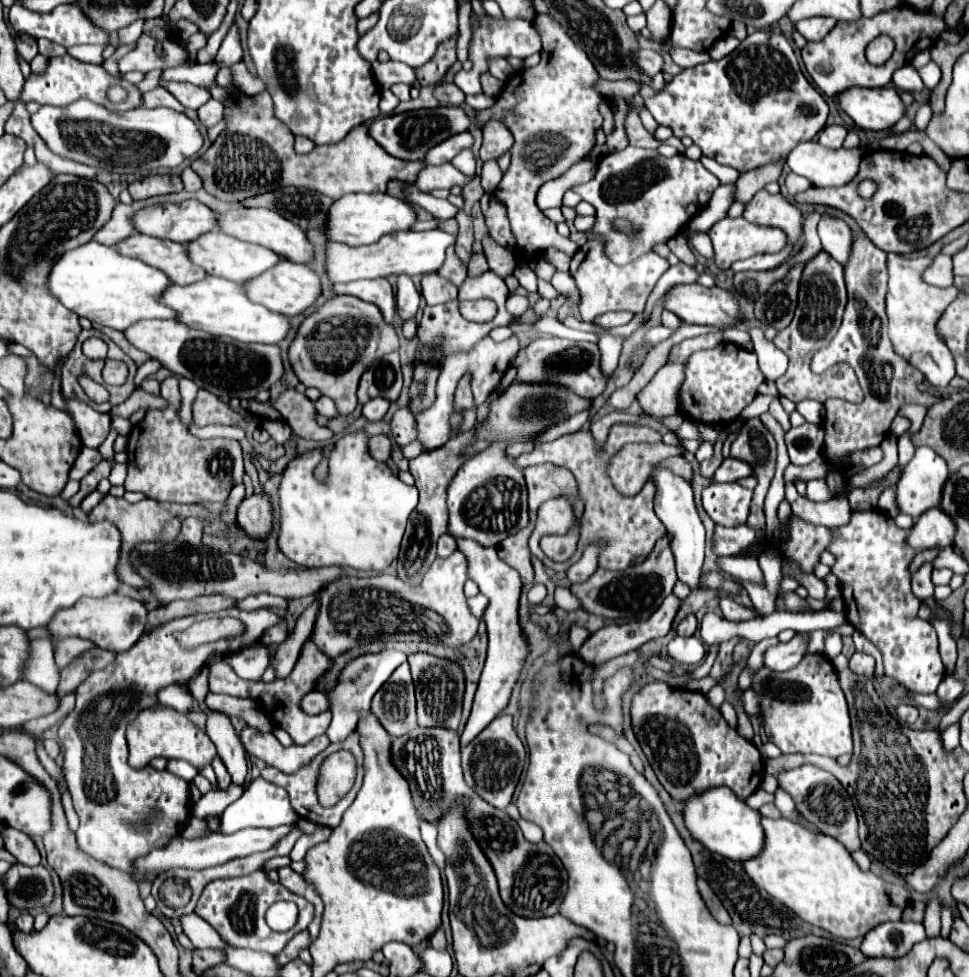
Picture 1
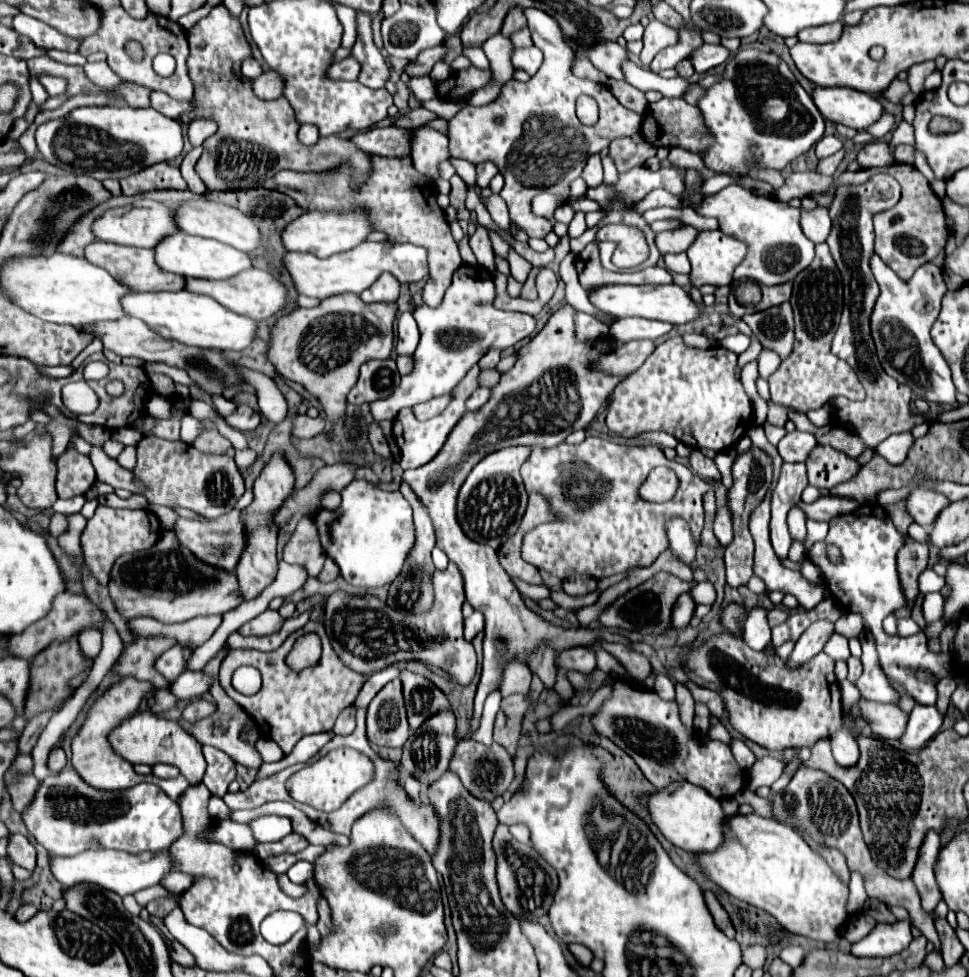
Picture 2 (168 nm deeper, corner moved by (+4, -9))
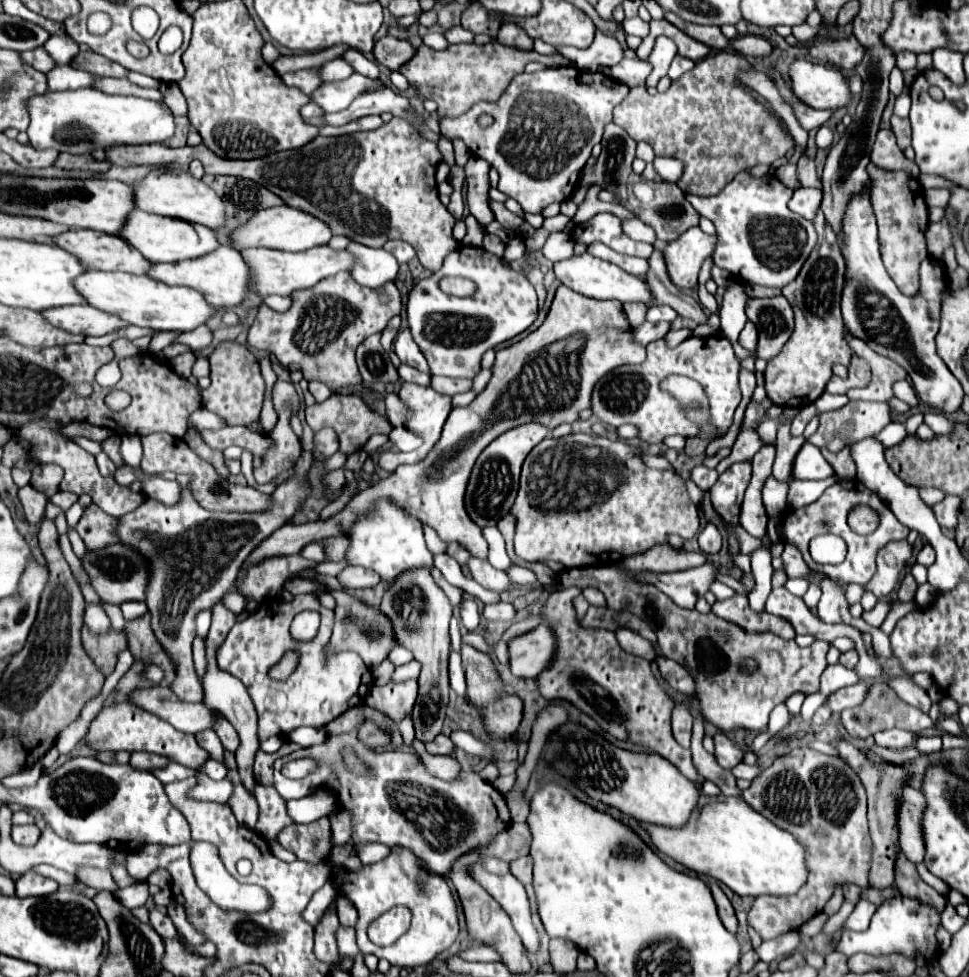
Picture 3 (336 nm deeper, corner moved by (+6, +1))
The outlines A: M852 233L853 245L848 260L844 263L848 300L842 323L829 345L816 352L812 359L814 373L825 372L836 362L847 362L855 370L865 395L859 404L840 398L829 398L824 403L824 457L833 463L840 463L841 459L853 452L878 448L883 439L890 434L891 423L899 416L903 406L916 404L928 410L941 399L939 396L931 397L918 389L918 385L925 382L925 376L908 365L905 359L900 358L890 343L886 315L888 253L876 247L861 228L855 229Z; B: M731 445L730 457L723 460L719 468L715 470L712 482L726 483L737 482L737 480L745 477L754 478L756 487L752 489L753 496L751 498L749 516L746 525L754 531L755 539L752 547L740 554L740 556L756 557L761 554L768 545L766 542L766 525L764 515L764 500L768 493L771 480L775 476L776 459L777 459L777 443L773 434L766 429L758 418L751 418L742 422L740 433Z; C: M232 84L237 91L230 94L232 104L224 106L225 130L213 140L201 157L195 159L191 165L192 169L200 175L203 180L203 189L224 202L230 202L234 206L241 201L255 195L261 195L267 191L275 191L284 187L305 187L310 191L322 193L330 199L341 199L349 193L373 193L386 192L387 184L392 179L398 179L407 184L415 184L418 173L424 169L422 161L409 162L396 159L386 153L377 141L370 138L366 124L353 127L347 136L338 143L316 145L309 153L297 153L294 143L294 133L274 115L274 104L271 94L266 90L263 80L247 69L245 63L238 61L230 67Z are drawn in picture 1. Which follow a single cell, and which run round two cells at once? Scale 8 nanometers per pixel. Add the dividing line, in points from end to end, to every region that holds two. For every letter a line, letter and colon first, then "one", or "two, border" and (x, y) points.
A: one
B: two, border (730, 456), (744, 461), (749, 466), (752, 475)
C: two, border (265, 90), (263, 89), (250, 95), (238, 92)

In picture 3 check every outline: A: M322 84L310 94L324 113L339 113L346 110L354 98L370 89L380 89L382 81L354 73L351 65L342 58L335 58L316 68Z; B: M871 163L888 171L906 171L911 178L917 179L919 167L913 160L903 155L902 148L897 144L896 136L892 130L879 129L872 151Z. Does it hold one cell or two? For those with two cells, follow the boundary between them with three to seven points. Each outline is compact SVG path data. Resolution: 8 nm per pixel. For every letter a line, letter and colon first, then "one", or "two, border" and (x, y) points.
A: two, border (353, 73), (344, 79), (322, 84)
B: one

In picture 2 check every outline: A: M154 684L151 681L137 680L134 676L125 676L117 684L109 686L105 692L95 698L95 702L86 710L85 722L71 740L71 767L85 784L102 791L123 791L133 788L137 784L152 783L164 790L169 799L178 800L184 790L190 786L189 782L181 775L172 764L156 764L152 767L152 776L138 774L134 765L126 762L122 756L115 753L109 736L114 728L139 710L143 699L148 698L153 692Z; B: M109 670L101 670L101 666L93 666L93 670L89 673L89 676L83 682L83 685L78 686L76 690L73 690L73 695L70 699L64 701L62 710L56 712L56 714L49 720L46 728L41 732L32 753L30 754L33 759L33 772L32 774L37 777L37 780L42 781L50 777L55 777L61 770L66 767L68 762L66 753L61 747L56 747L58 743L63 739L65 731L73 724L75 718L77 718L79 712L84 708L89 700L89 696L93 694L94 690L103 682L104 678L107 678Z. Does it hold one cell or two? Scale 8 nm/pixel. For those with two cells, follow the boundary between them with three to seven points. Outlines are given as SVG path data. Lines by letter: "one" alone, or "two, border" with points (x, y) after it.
A: two, border (180, 775), (174, 778), (152, 776)
B: two, border (55, 747), (47, 755), (47, 764), (58, 773)

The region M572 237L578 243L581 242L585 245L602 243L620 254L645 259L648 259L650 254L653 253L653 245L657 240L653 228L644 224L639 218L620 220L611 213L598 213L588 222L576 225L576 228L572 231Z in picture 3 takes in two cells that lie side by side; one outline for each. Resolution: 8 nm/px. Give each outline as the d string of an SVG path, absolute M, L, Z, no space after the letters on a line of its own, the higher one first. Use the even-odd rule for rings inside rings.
M598 213L588 222L576 225L572 237L578 243L602 243L615 252L638 258L648 259L654 250L652 244L628 238L623 232L622 220L611 213Z
M631 218L622 220L622 229L624 234L631 240L641 241L654 245L657 237L656 234L647 224L644 224L639 218Z

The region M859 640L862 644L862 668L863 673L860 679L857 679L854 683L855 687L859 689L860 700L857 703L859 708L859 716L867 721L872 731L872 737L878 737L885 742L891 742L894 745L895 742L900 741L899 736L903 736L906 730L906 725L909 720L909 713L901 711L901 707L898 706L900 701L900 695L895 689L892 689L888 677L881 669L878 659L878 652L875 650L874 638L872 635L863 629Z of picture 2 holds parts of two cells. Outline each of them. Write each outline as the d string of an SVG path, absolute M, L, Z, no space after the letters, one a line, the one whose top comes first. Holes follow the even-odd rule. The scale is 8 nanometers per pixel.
M863 629L859 640L862 644L862 668L863 673L860 679L854 683L859 689L860 699L870 700L883 704L896 704L900 701L900 695L892 689L888 677L881 669L878 659L878 652L875 650L874 638Z
M860 699L857 703L859 716L867 721L872 731L872 737L878 737L885 742L900 741L909 720L909 713L901 711L896 704L883 704Z

